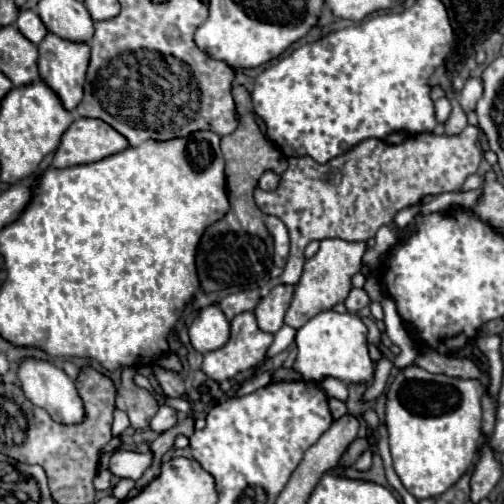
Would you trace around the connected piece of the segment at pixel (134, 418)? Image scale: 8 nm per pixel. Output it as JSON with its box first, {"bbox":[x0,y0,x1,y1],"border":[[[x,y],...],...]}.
{"bbox":[117,380,159,430],"border":[[[123,380],[117,390],[117,408],[127,412],[133,428],[145,430],[149,428],[149,422],[159,406],[155,404],[155,398],[145,388],[137,388],[133,386],[133,382]]]}

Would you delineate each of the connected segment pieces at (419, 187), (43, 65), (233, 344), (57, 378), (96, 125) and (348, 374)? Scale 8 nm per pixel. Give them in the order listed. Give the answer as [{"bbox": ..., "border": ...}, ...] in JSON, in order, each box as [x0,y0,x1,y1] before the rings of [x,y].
[{"bbox":[255,126,483,284],"border":[[[467,126],[459,136],[435,136],[431,132],[413,134],[401,144],[387,144],[375,138],[359,142],[349,152],[329,160],[327,164],[319,164],[309,156],[289,158],[289,168],[281,174],[281,182],[277,190],[263,192],[255,190],[255,202],[263,214],[273,214],[283,220],[291,238],[291,254],[285,266],[285,272],[277,278],[277,284],[297,284],[305,266],[303,250],[311,240],[325,238],[341,238],[347,242],[367,242],[375,238],[381,226],[389,226],[393,216],[417,202],[425,196],[439,196],[443,192],[455,192],[463,186],[467,176],[477,174],[479,162],[483,158],[479,144],[479,128]]]},{"bbox":[39,34,91,110],"border":[[[47,34],[39,42],[39,76],[57,92],[57,96],[61,98],[67,110],[73,110],[83,98],[83,84],[85,84],[85,72],[89,66],[89,54],[91,54],[91,48],[87,42],[71,42],[55,34]]]},{"bbox":[201,312,273,382],"border":[[[243,312],[243,314],[237,314],[233,320],[231,320],[231,338],[229,342],[219,348],[219,350],[213,350],[209,354],[205,354],[205,360],[203,360],[203,366],[201,370],[217,380],[217,382],[223,382],[223,380],[229,380],[233,376],[237,376],[239,372],[245,372],[245,370],[251,370],[255,368],[267,354],[269,346],[273,344],[273,334],[269,332],[263,332],[259,326],[257,326],[257,318],[253,312]]]},{"bbox":[17,356,83,424],"border":[[[25,356],[21,358],[19,366],[17,366],[17,378],[21,382],[21,390],[23,394],[39,408],[45,408],[53,420],[61,422],[61,424],[75,424],[83,418],[83,404],[79,400],[77,388],[73,384],[73,380],[55,364],[41,360],[41,358],[33,358],[33,356]]]},{"bbox":[53,118,129,168],"border":[[[79,118],[75,120],[63,134],[55,154],[53,154],[53,168],[69,168],[77,164],[97,162],[111,154],[125,150],[129,142],[125,136],[115,132],[103,120],[93,118]]]},{"bbox":[295,310,373,384],"border":[[[327,310],[311,318],[303,328],[297,330],[297,360],[295,370],[301,372],[303,380],[319,382],[325,376],[337,378],[345,384],[369,382],[373,378],[373,360],[367,350],[367,326],[357,314]]]}]

